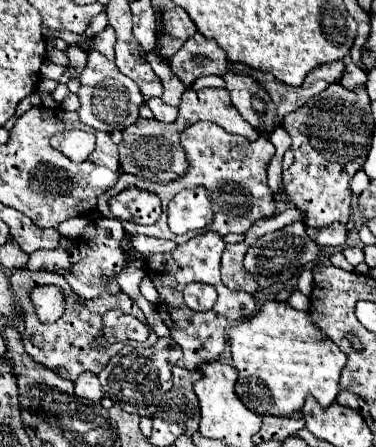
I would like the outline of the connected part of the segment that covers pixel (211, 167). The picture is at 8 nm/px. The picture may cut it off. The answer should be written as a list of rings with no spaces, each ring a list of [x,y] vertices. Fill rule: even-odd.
[[[196,122],[188,126],[180,138],[190,164],[188,172],[182,178],[170,184],[156,184],[148,180],[138,180],[138,176],[122,172],[116,186],[98,198],[98,212],[102,216],[112,216],[108,208],[110,198],[120,194],[128,186],[134,186],[138,190],[148,190],[150,194],[156,194],[162,202],[164,202],[164,194],[178,194],[180,190],[186,190],[186,188],[204,186],[212,196],[214,220],[208,226],[208,230],[212,232],[218,232],[222,236],[230,232],[244,234],[256,220],[268,218],[274,214],[274,194],[266,182],[266,168],[274,156],[274,146],[266,136],[260,136],[256,142],[250,142],[244,136],[228,134],[214,122]]]

